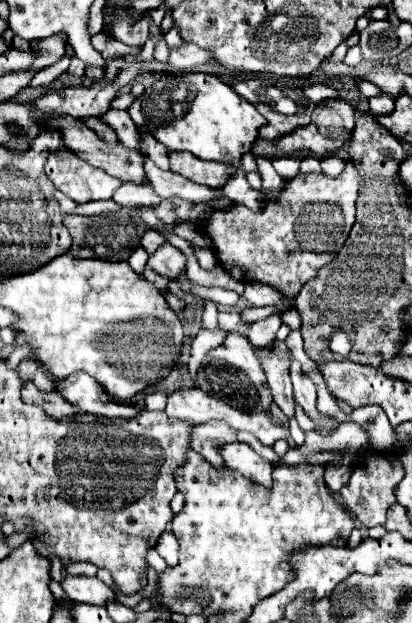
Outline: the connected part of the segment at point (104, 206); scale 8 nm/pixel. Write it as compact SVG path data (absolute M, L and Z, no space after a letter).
M102 200L102 202L88 202L88 204L82 204L74 210L74 214L86 214L86 216L92 216L92 214L102 214L102 212L112 212L112 210L120 210L122 206L118 206L114 200Z

